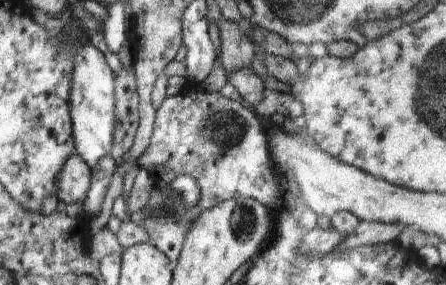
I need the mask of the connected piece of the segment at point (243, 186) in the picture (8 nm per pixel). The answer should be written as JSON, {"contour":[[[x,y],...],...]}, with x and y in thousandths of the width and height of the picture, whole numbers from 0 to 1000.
{"contour":[[[444,298],[435,309],[422,309],[417,323],[413,323],[413,312],[408,312],[404,323],[399,323],[399,330],[390,330],[390,337],[377,337],[368,358],[363,358],[363,372],[350,386],[350,421],[343,470],[336,484],[336,502],[339,505],[332,505],[327,533],[323,533],[321,547],[314,554],[312,589],[336,600],[341,582],[368,582],[372,600],[381,596],[381,604],[390,604],[395,621],[399,621],[404,611],[435,618],[435,625],[444,632],[444,653],[448,653],[448,663],[453,667],[448,681],[448,702],[444,702],[444,716],[439,716],[439,744],[444,744],[444,737],[471,737],[471,730],[480,730],[484,716],[516,702],[522,691],[570,695],[570,702],[583,709],[583,716],[590,723],[596,723],[610,744],[635,723],[635,667],[639,663],[639,639],[632,621],[619,611],[619,596],[614,596],[617,579],[605,540],[601,488],[596,488],[596,474],[592,463],[587,463],[583,428],[572,396],[565,396],[565,386],[556,386],[552,372],[545,372],[540,351],[527,358],[525,351],[516,351],[498,337],[498,330],[491,323],[464,323]]]}

